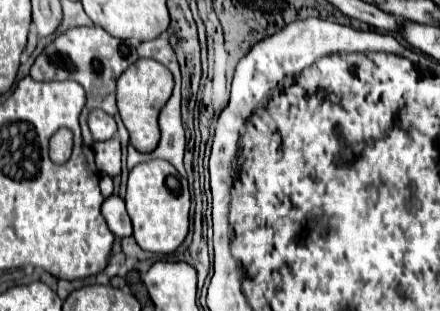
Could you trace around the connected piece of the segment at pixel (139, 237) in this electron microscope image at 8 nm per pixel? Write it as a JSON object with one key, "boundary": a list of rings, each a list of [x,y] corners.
{"boundary":[[[152,159],[136,165],[128,175],[124,201],[134,225],[134,239],[144,251],[168,255],[182,245],[190,225],[190,193],[188,181],[168,161]]]}

